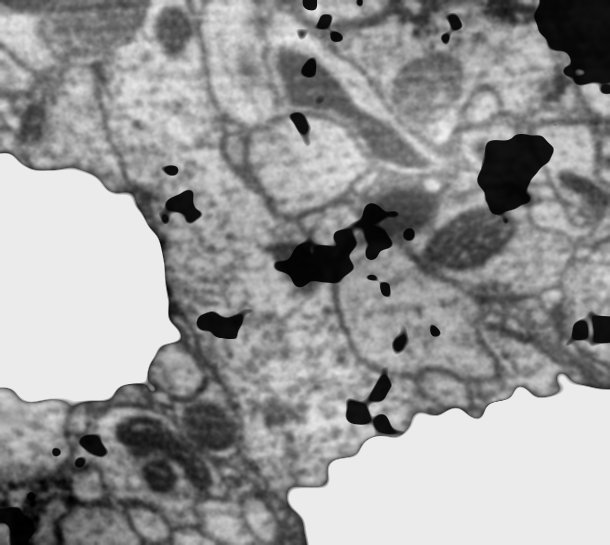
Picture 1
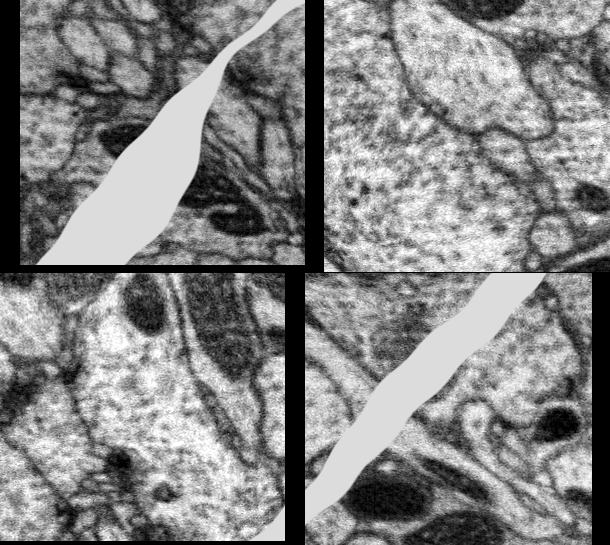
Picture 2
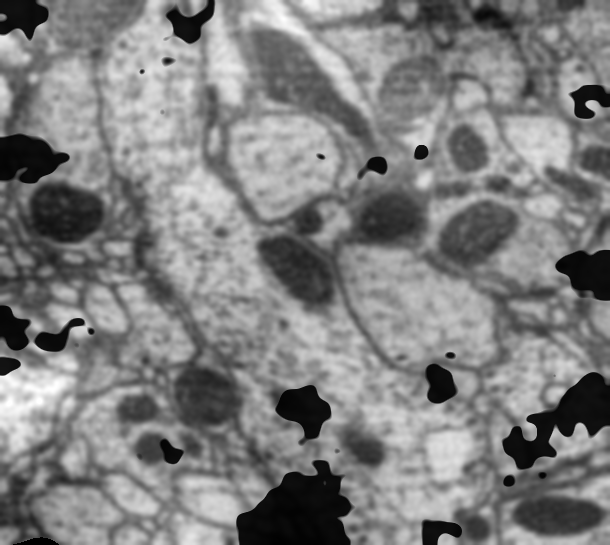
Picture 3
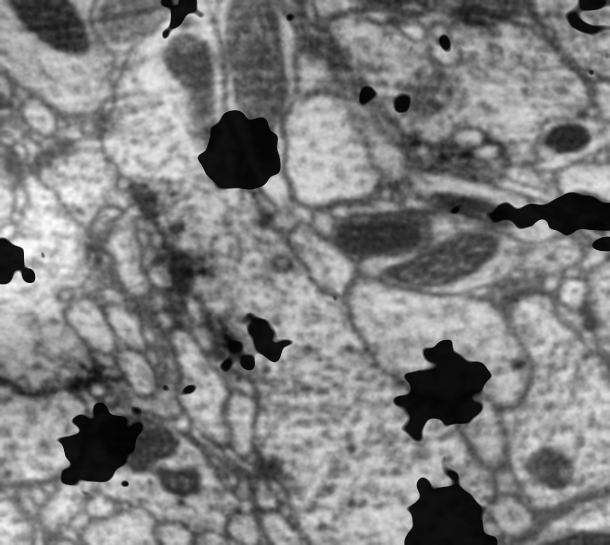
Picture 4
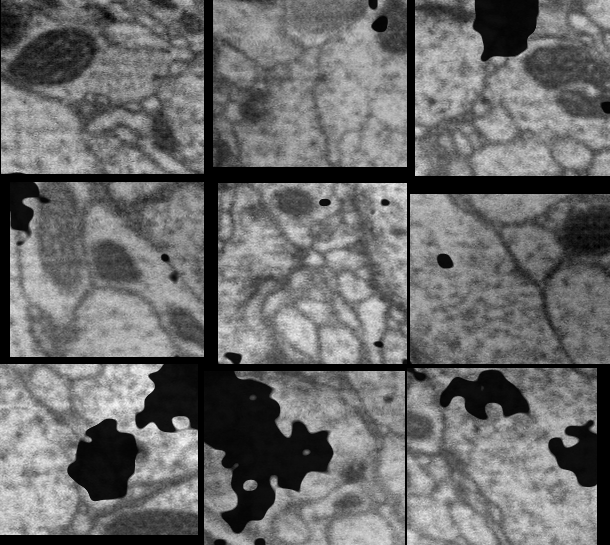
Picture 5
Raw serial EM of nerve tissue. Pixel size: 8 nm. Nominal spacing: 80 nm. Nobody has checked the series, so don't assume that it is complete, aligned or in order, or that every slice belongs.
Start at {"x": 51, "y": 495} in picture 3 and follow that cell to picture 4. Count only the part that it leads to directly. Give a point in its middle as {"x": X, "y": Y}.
{"x": 117, "y": 544}

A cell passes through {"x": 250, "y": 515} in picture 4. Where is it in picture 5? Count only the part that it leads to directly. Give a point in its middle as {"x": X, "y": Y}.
{"x": 425, "y": 515}

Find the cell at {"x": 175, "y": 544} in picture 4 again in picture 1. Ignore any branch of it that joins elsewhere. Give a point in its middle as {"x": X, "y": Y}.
{"x": 149, "y": 525}

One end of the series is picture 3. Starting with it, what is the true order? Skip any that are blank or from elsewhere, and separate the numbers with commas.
3, 1, 5, 2, 4

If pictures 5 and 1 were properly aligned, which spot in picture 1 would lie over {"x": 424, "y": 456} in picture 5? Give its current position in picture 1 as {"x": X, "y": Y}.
{"x": 225, "y": 464}

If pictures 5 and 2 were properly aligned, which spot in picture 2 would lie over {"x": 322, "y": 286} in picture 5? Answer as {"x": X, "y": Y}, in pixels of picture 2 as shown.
{"x": 105, "y": 2}

